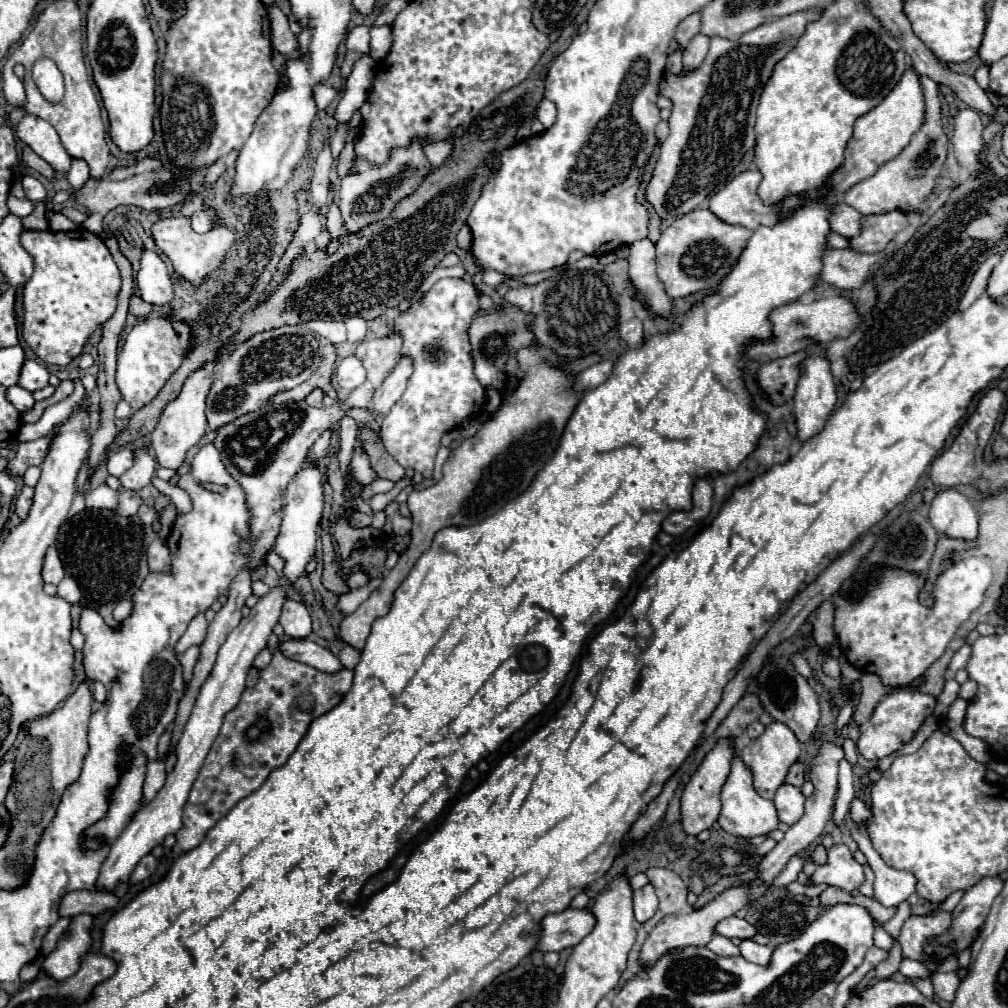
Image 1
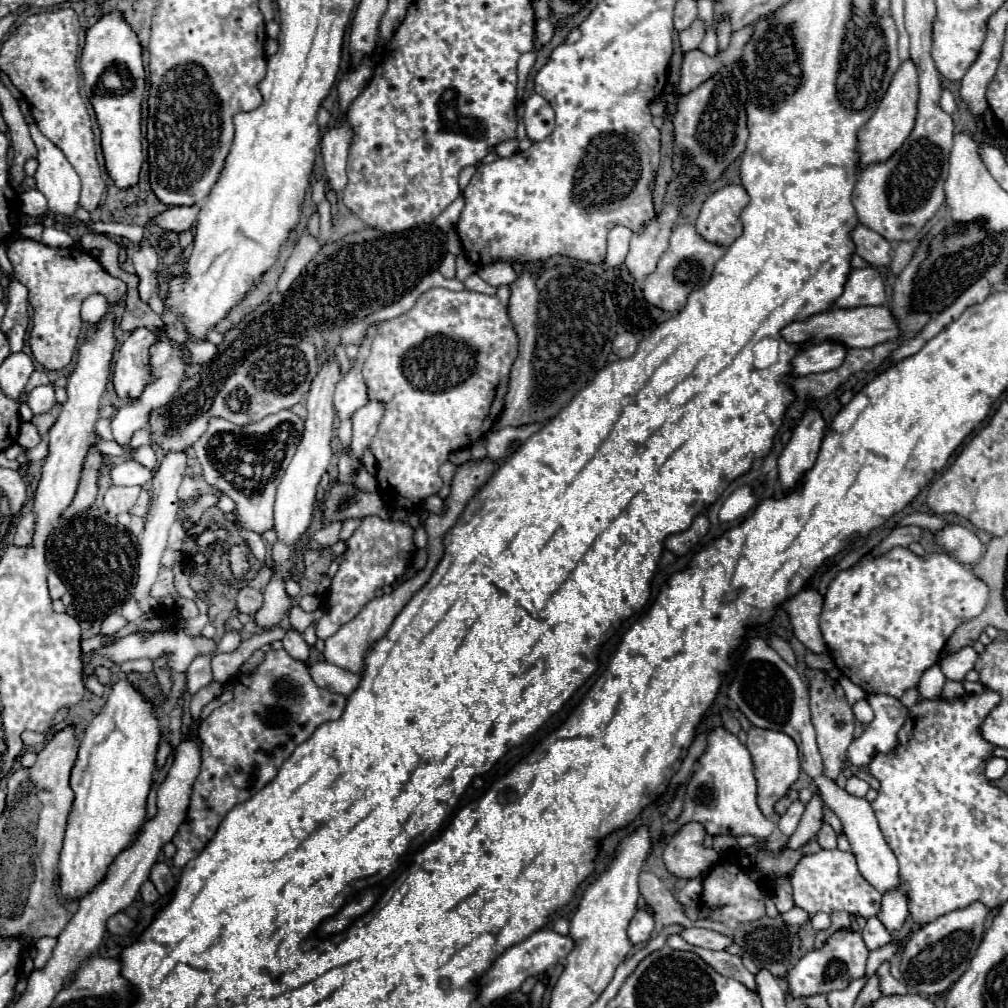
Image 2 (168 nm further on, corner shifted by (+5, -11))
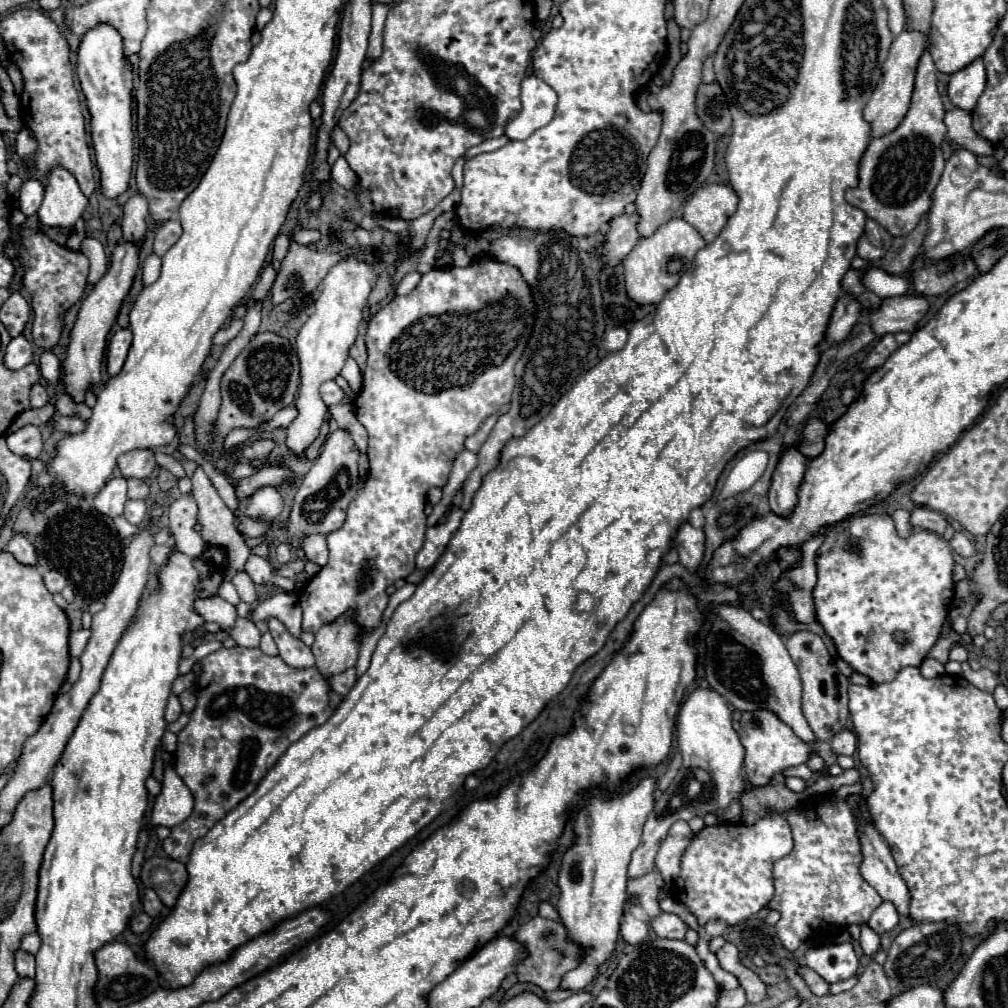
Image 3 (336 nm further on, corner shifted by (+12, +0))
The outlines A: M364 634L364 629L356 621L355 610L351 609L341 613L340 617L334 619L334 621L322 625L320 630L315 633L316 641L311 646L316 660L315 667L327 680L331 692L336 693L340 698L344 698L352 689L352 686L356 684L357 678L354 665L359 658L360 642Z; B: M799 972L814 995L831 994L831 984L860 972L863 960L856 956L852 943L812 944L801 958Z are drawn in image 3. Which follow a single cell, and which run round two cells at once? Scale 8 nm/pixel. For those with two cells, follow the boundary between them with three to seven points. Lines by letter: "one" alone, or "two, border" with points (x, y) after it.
A: two, border (353, 666), (338, 672), (324, 677)
B: two, border (802, 965), (812, 968), (830, 984)

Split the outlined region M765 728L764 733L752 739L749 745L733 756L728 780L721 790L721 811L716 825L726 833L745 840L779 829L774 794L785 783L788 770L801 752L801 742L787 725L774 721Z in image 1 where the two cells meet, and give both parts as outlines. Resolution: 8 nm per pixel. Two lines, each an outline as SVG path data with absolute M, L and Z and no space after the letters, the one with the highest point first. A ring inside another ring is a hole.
M778 721L771 722L756 739L752 739L749 745L741 750L740 758L743 765L752 774L753 787L758 795L773 800L774 794L780 785L785 783L788 770L798 760L801 752L801 742L798 742L796 735L787 725Z
M736 752L733 756L731 771L728 774L728 780L724 782L721 790L721 811L716 825L730 835L737 838L750 839L758 836L768 835L774 829L779 829L780 820L776 812L776 806L773 800L763 798L758 795L753 787L752 774L743 765L741 752Z

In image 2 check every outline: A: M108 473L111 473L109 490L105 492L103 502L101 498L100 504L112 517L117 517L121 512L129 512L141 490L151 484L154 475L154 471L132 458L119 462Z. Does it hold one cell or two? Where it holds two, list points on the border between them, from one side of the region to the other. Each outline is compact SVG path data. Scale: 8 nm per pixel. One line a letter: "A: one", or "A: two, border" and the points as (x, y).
A: two, border (110, 484), (138, 485), (142, 488)

